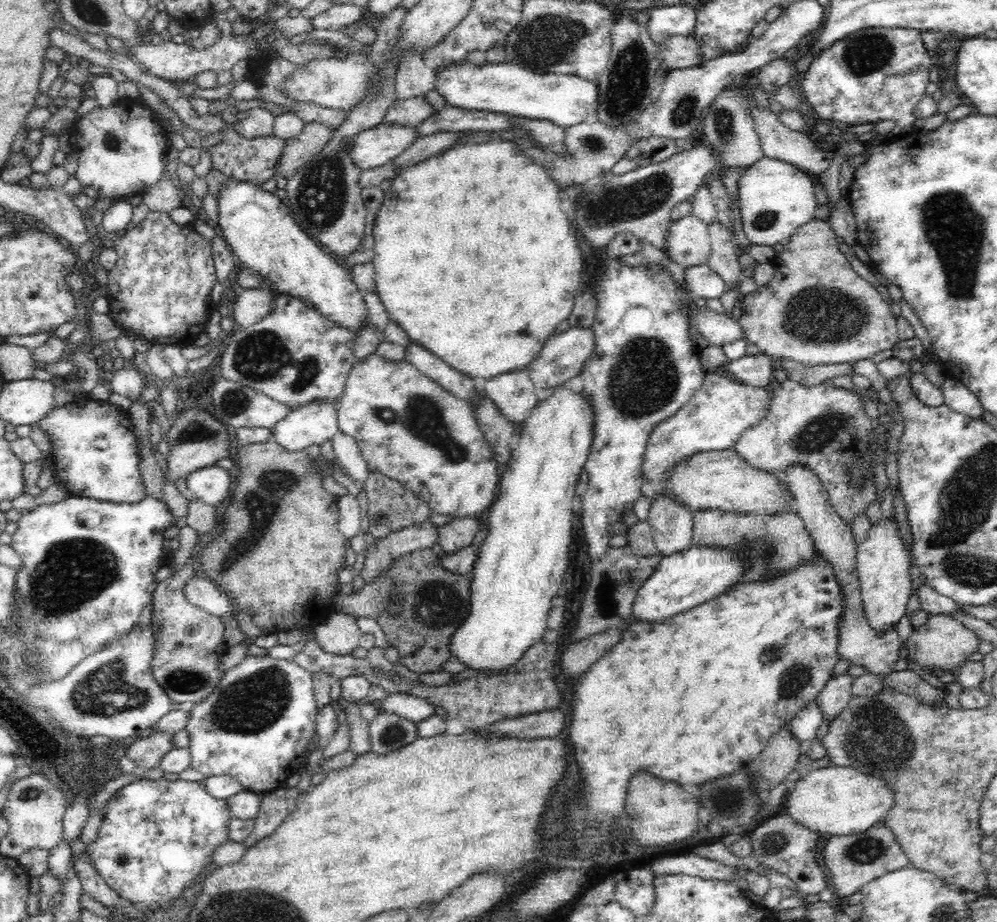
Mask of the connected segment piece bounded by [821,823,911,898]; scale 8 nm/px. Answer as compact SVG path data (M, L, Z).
M879 823L864 832L831 836L822 848L823 866L830 872L832 888L839 897L845 898L861 889L879 876L907 867L911 864L897 837L888 825Z

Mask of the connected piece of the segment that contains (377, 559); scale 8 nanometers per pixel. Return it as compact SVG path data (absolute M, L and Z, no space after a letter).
M429 518L420 524L406 526L398 532L391 532L388 536L376 539L375 544L368 546L363 554L364 567L361 576L365 582L385 573L393 561L404 554L430 548L438 542L437 526Z

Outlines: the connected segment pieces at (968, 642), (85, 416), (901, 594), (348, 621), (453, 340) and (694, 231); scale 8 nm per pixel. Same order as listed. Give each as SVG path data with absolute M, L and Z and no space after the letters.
M948 614L932 615L928 622L920 628L916 628L916 632L912 632L910 636L910 658L918 660L924 668L932 670L932 668L942 668L942 670L952 670L958 666L964 666L966 658L976 653L976 646L979 646L979 638L970 628L962 625L962 622L956 621L954 617Z
M84 400L71 402L61 408L52 406L48 416L37 422L39 430L49 436L52 444L52 469L56 480L63 484L74 496L93 498L94 500L113 501L114 504L134 504L145 497L144 483L138 472L138 448L136 436L132 432L132 421L126 411L118 412L106 402Z
M885 519L869 529L864 542L860 543L856 550L863 612L870 627L876 633L884 632L885 636L890 630L897 628L897 624L906 613L908 597L912 592L912 579L908 572L912 555L911 552L908 554L902 538L896 532L898 524Z
M333 613L320 620L314 626L314 634L320 649L334 655L351 655L363 635L354 616L343 613Z
M468 131L450 150L404 170L393 179L392 186L386 191L373 228L375 241L371 262L375 269L377 293L389 319L394 320L412 342L472 379L489 379L505 372L525 369L538 356L548 337L554 334L556 326L570 316L575 301L574 290L580 286L582 251L578 247L578 239L570 232L570 217L561 208L560 192L554 179L550 178L542 166L527 159L527 156L520 156L512 141L501 140L500 136L491 134L491 131Z
M692 214L672 221L667 234L670 259L685 269L707 264L711 253L708 225Z

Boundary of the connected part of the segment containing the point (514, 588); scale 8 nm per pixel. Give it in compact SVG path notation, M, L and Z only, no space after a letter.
M558 388L558 390L554 390L554 394L550 398L540 402L524 420L524 428L522 428L518 446L512 452L506 470L500 472L499 491L496 500L489 508L487 535L478 549L477 561L469 575L471 579L469 616L465 619L463 626L454 634L453 639L450 640L450 653L454 654L454 658L458 662L464 662L470 671L494 673L494 675L508 673L509 669L515 666L514 662L518 662L533 645L541 642L543 634L547 630L550 609L555 605L556 598L562 593L565 582L564 572L566 572L568 566L570 538L573 533L572 526L574 526L572 521L577 510L577 503L574 501L574 498L576 498L574 486L579 480L580 472L582 472L593 443L594 417L594 401L593 406L590 406L590 402L582 394L576 394L568 388Z

